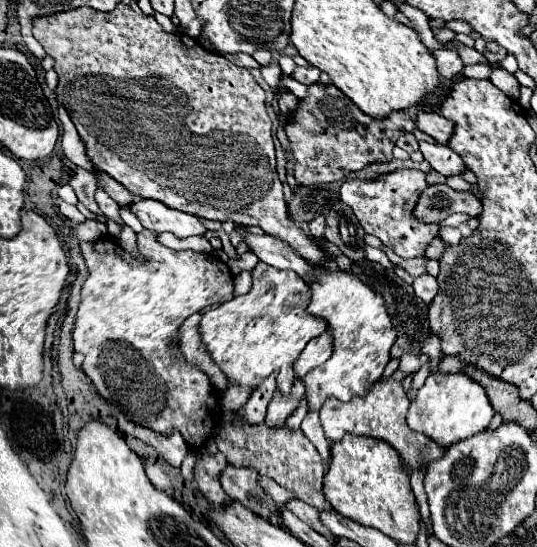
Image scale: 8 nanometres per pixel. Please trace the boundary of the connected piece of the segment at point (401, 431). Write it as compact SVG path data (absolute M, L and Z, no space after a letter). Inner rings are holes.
M379 380L371 388L371 392L367 392L367 396L363 396L363 398L353 398L349 402L339 402L335 398L325 400L319 414L321 414L321 424L325 430L325 436L331 442L339 442L345 434L379 438L379 440L391 444L401 454L403 462L411 468L411 472L415 472L415 470L427 472L427 466L433 460L439 460L439 456L445 454L445 448L439 446L437 442L433 442L429 436L425 436L421 432L413 432L405 422L407 410L409 410L409 398L407 398L401 382L399 380Z

